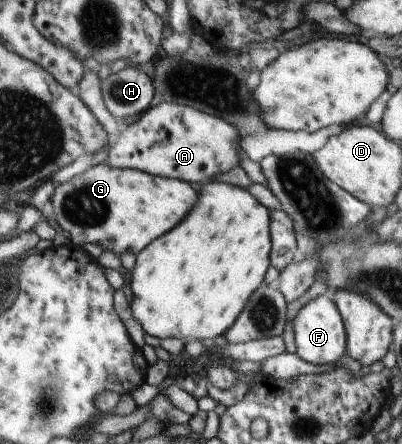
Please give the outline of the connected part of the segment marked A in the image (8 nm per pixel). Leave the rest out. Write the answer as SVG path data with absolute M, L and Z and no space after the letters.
M164 101L151 105L137 121L119 133L106 162L110 167L128 167L186 183L204 183L212 175L240 166L240 139L238 129L220 117L202 113L190 105Z

